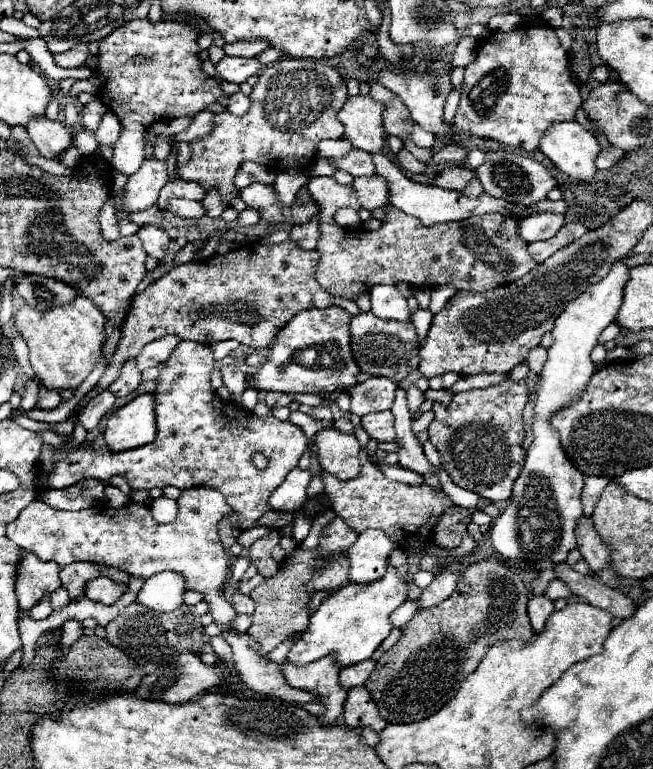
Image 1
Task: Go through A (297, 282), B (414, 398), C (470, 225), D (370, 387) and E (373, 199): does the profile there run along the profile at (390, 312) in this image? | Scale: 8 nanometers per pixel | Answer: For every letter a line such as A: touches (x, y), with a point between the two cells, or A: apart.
A: apart
B: apart
C: touches (381, 284)
D: apart
E: apart

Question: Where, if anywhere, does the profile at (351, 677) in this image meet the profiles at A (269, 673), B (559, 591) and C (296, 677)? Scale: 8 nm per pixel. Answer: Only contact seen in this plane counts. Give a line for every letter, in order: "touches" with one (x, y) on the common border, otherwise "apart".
A: apart
B: apart
C: touches (340, 682)

